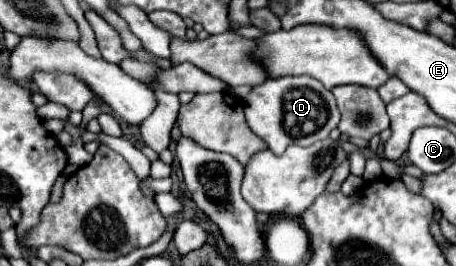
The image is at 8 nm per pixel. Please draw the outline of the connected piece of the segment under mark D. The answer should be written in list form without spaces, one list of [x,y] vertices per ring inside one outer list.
[[[278,77],[256,85],[246,97],[246,121],[250,129],[262,137],[268,149],[282,155],[288,145],[312,145],[330,135],[340,121],[334,95],[312,77]]]

